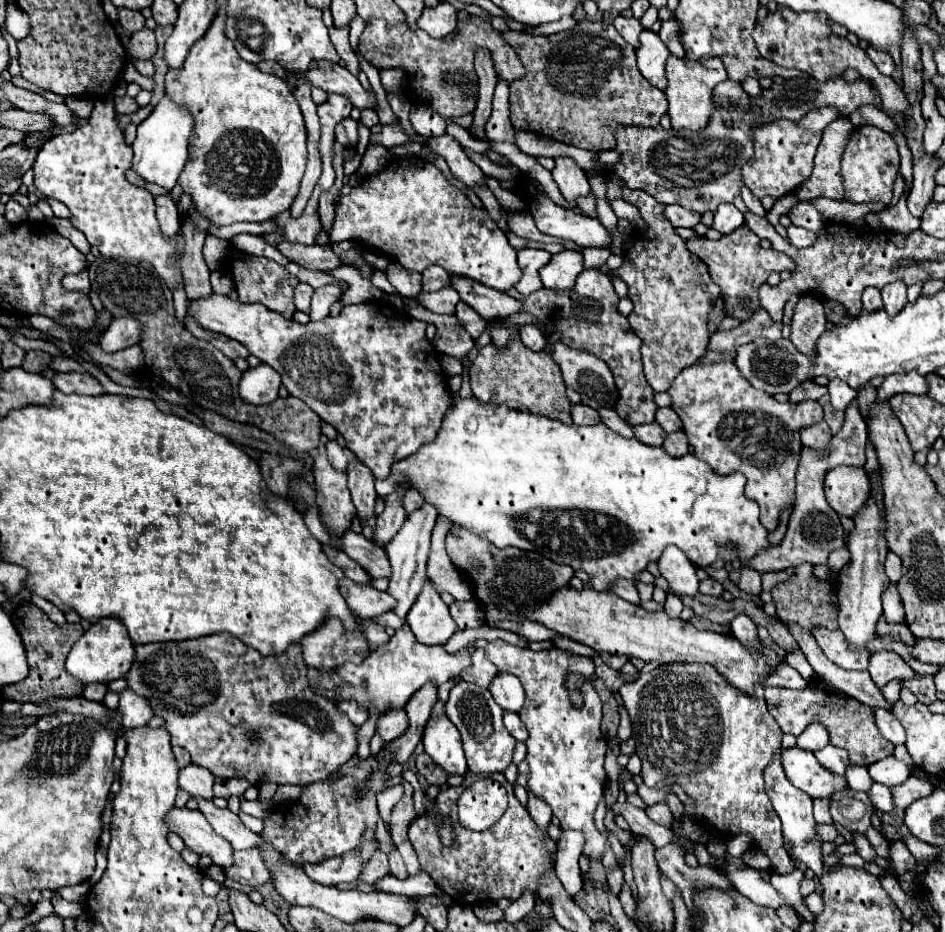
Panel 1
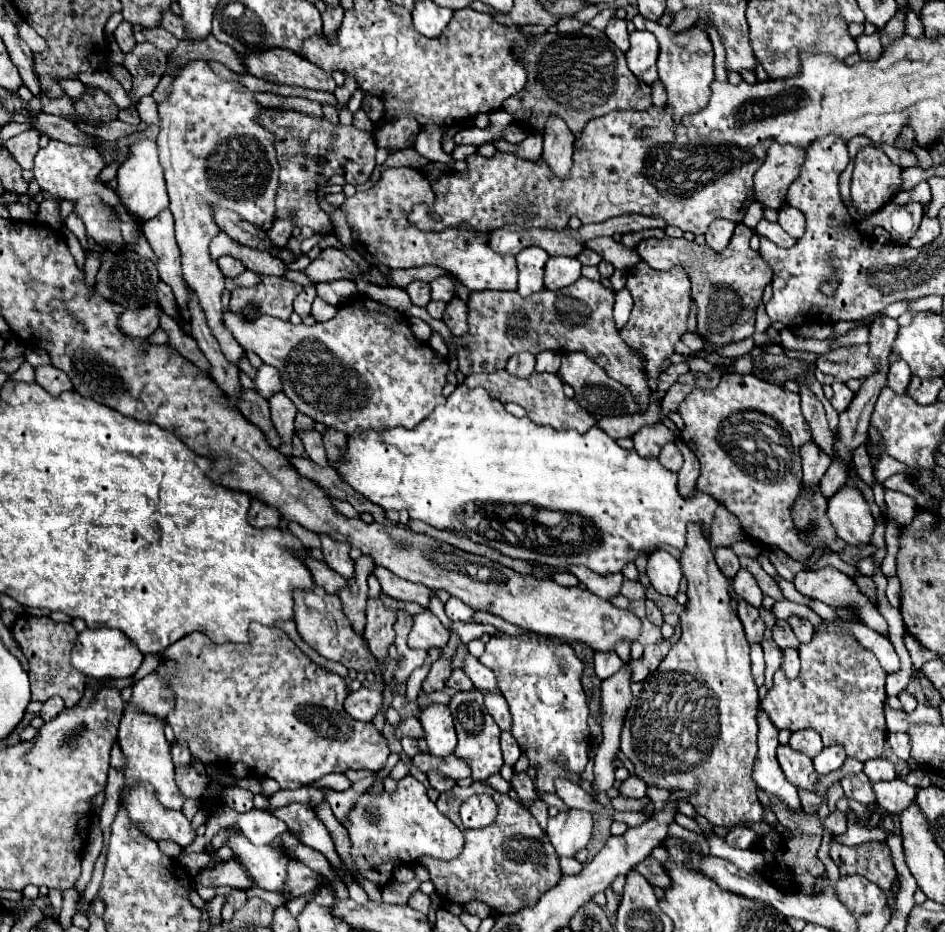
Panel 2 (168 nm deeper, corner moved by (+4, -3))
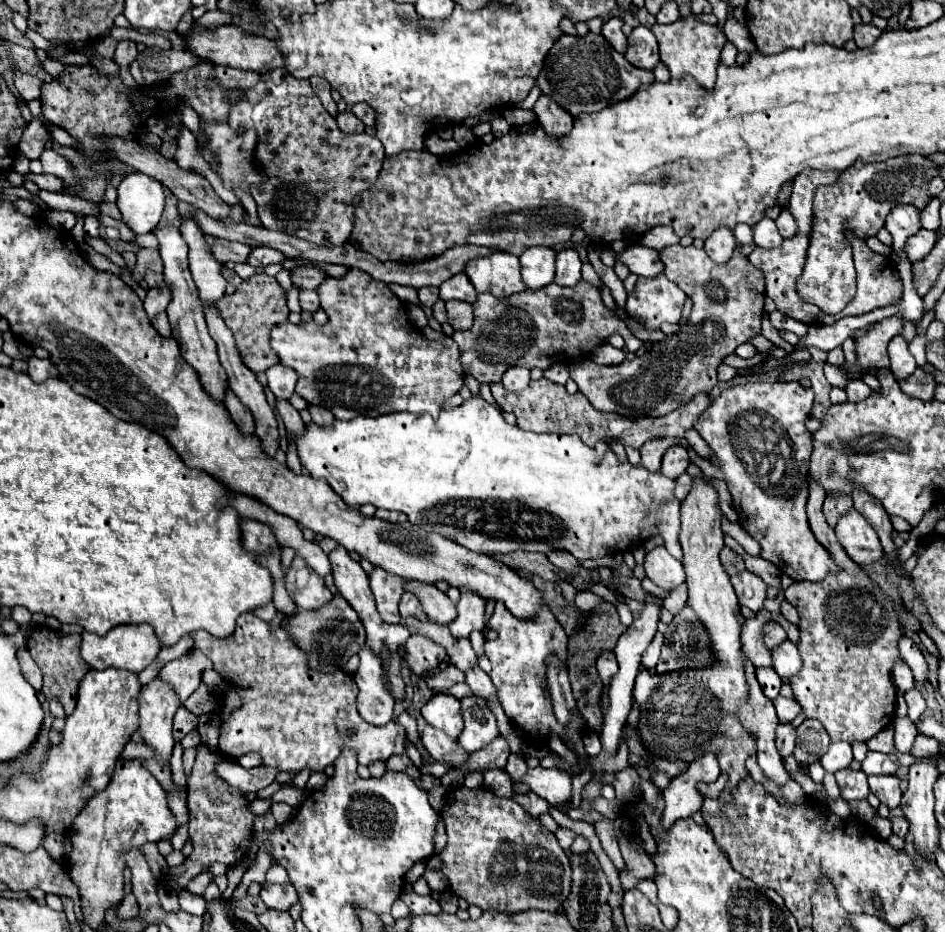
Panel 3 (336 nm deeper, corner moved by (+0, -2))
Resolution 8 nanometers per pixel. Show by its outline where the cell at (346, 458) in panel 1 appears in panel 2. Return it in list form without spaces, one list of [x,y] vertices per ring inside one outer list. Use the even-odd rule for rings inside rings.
[[[300,430],[300,432],[296,432],[296,434],[300,436],[300,440],[302,440],[304,448],[306,448],[308,458],[310,458],[312,462],[320,464],[320,466],[328,466],[328,458],[326,458],[326,450],[324,450],[324,446],[322,446],[322,436],[320,436],[320,432],[316,432],[316,430]]]

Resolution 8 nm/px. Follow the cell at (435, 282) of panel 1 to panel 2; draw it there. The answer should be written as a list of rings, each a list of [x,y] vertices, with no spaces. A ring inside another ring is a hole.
[[[452,274],[440,276],[436,278],[430,288],[432,288],[432,300],[442,300],[442,302],[450,302],[456,296],[456,278]]]

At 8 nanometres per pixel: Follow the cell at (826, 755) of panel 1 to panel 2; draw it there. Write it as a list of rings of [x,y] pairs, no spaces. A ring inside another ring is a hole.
[[[828,746],[814,758],[814,768],[818,774],[828,774],[842,768],[846,760],[846,752],[842,746]]]

